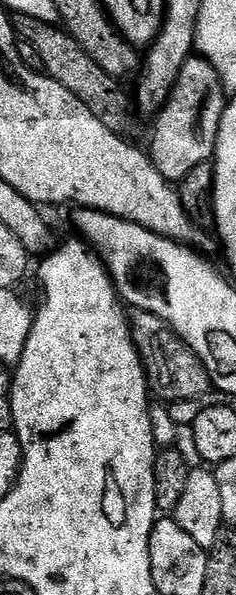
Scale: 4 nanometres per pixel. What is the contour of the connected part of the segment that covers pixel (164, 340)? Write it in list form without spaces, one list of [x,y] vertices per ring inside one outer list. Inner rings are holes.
[[[134,309],[129,314],[128,320],[134,346],[138,349],[138,357],[142,360],[142,368],[146,371],[146,384],[149,392],[159,402],[173,403],[175,401],[183,401],[184,399],[196,399],[211,392],[212,382],[208,371],[204,367],[204,363],[200,363],[198,356],[174,334],[174,330],[170,328],[168,323],[164,323],[164,319],[160,319],[143,309]]]

